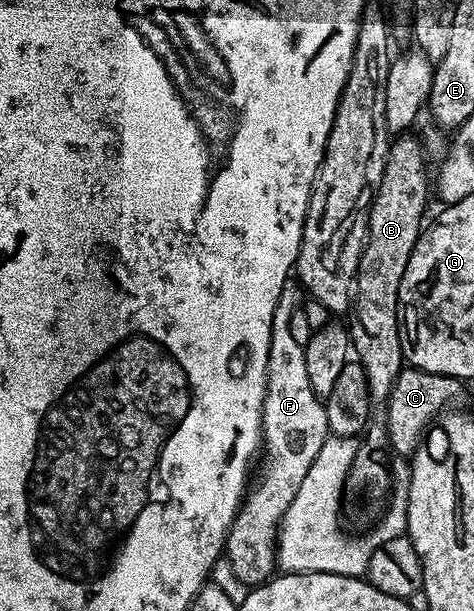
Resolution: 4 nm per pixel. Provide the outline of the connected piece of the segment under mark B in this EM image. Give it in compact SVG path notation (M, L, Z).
M399 135L390 142L387 150L385 171L381 175L381 183L371 200L371 214L367 220L367 243L359 260L359 270L355 276L353 290L353 308L350 310L349 332L354 356L362 365L369 379L369 395L375 407L386 406L389 395L393 391L393 383L397 375L405 368L403 356L403 339L401 336L401 310L399 308L399 292L401 279L405 275L405 267L409 267L409 255L417 243L419 234L425 228L423 212L427 209L427 189L429 193L429 175L427 179L427 157L423 154L423 145L412 135Z

